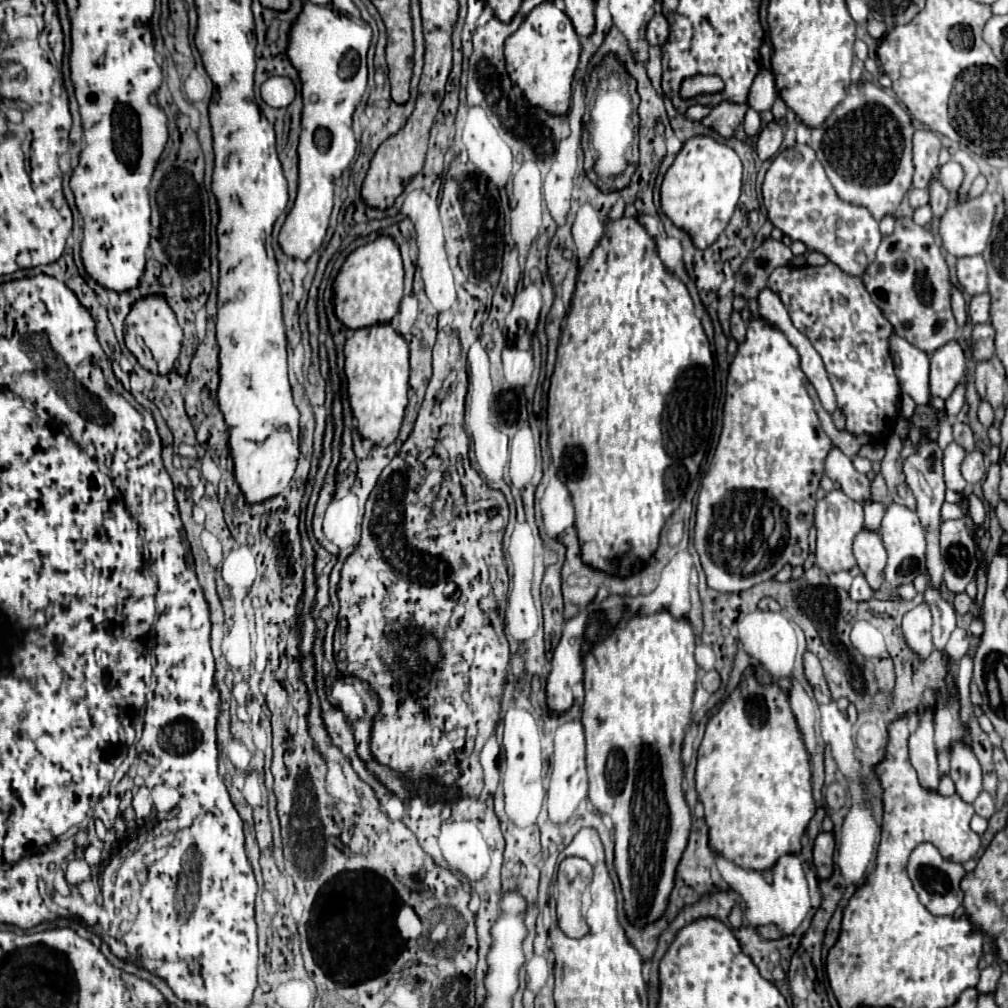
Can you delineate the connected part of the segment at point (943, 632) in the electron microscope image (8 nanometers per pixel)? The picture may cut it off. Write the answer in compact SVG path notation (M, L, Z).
M931 585L925 591L925 601L933 613L933 643L937 649L943 649L951 631L955 629L955 609Z

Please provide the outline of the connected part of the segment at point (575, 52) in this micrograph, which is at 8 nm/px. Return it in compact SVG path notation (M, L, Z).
M555 3L537 5L521 27L505 41L509 79L523 91L525 99L549 115L565 115L571 103L571 83L581 55L579 35L569 17Z

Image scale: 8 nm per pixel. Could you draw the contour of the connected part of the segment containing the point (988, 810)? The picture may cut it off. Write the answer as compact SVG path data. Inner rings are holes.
M981 791L981 793L979 793L979 797L975 799L973 807L975 807L975 813L977 813L977 815L981 815L983 819L991 819L991 815L995 813L993 797L991 797L987 791Z

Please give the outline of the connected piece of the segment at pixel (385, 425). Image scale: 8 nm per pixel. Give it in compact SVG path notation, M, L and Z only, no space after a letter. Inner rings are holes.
M391 325L357 329L345 343L345 375L359 435L379 447L391 445L399 435L403 411L407 407L409 347L405 339L397 335Z

